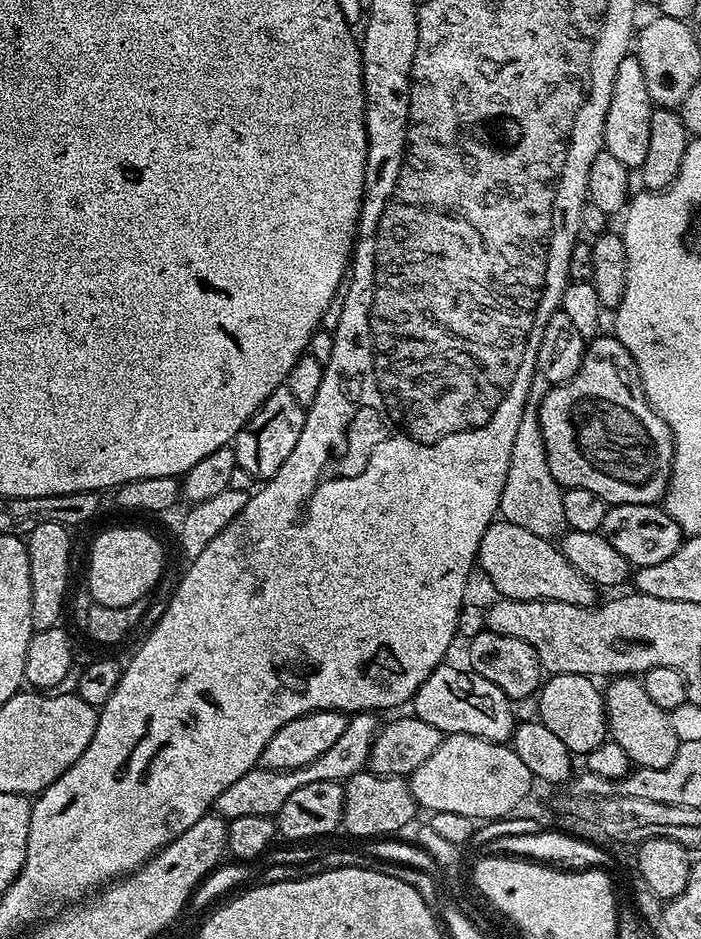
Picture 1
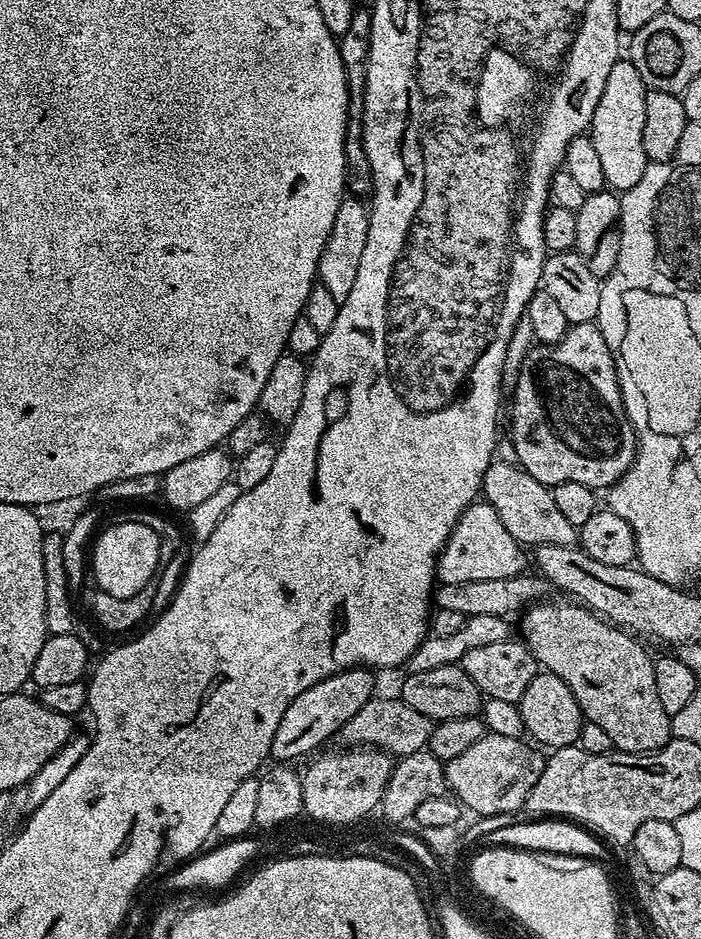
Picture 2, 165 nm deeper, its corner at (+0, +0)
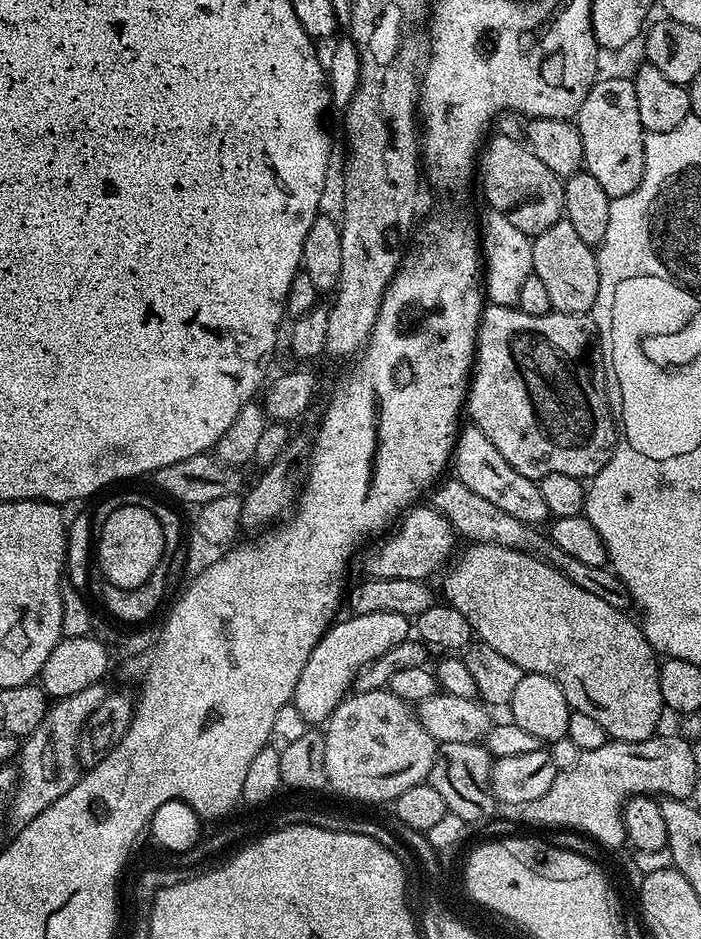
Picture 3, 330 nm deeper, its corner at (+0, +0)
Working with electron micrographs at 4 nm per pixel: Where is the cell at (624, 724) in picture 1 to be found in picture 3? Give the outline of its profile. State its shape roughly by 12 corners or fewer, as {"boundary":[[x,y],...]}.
{"boundary":[[477,542],[442,600],[612,740],[657,735],[658,656],[627,611]]}

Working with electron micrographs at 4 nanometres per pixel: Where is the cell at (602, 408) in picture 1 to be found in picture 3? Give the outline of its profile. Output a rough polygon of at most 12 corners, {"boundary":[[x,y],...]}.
{"boundary":[[489,303],[466,416],[526,478],[618,439],[597,321]]}

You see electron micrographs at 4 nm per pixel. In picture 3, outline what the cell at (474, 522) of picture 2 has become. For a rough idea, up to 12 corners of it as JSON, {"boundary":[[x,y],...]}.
{"boundary":[[413,506],[365,554],[378,580],[427,581],[458,533],[436,508]]}

